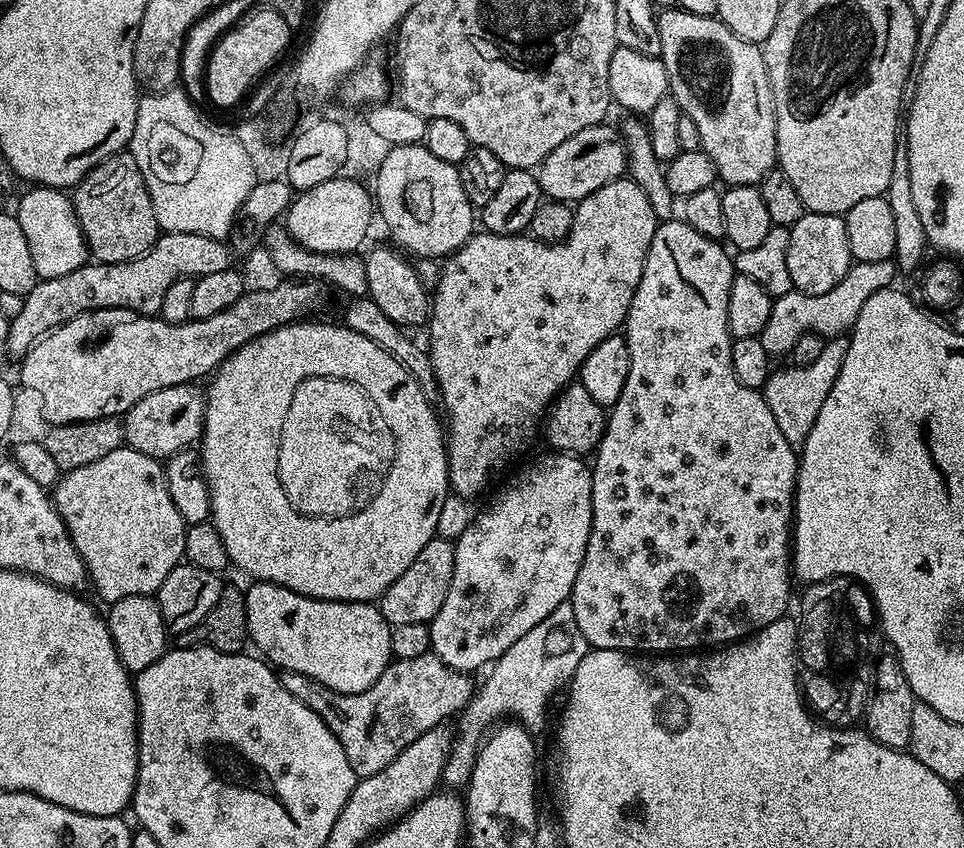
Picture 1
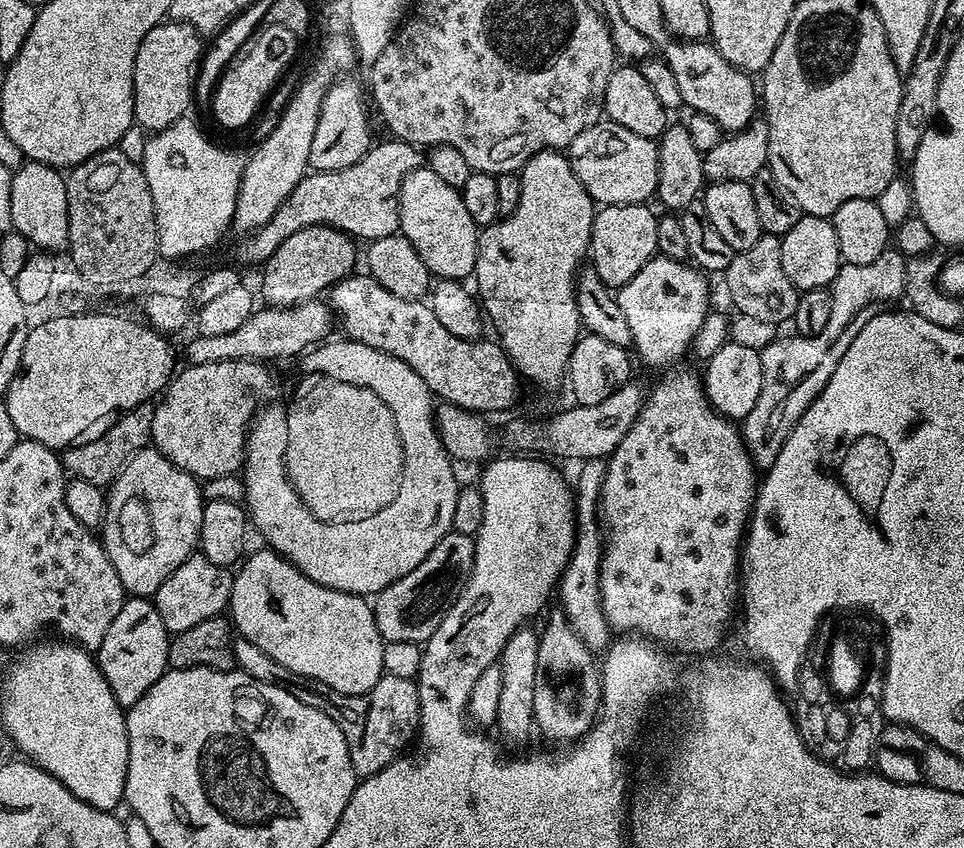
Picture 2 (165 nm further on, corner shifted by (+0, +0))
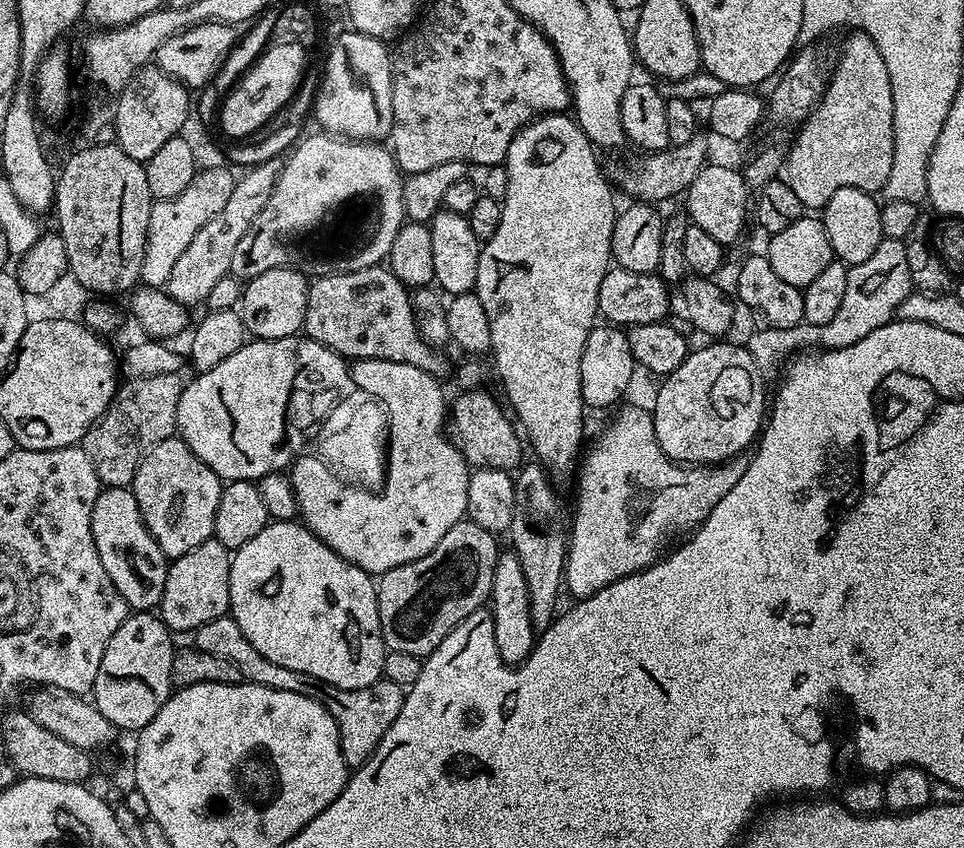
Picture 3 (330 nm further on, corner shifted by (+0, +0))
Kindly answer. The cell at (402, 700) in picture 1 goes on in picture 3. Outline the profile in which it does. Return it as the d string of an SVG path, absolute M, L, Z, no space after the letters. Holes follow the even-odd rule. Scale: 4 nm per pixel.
M225 614L214 618L214 622L206 622L206 626L196 629L194 639L196 639L194 640L195 647L206 650L206 654L218 654L218 658L226 658L226 662L234 662L234 666L238 666L241 681L258 686L270 686L270 690L290 690L294 694L314 698L319 704L326 706L326 710L334 718L340 731L342 758L348 764L349 769L360 768L368 761L368 755L375 750L378 742L382 742L386 730L390 730L394 718L398 718L398 710L402 710L402 702L406 695L405 689L399 688L397 684L389 680L381 678L362 690L342 690L338 686L324 684L310 674L302 674L298 670L286 670L286 666L278 666L278 662L270 662L270 658L258 654L258 650L250 646L250 641L246 639L246 634L242 634L242 626L238 626L235 615Z

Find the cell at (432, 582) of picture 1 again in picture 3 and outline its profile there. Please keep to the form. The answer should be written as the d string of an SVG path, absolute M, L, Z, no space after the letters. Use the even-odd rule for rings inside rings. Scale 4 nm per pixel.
M465 518L450 526L446 534L442 534L442 542L438 542L438 546L430 550L430 554L414 562L406 562L402 566L394 566L388 572L379 573L376 580L376 597L385 649L390 652L403 650L406 654L427 658L439 646L442 638L446 638L446 634L450 634L450 630L454 630L454 626L462 622L462 618L485 607L492 594L496 560L501 554L501 549L496 548L496 540L497 537L493 533L482 530L482 526Z

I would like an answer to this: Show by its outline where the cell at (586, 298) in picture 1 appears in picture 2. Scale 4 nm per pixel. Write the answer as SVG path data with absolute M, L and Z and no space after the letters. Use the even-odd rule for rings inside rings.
M647 203L605 204L596 213L592 223L592 241L588 243L590 267L598 274L598 278L602 278L602 282L613 290L618 290L623 284L630 282L630 278L634 278L634 274L638 274L638 270L642 270L642 266L646 266L646 262L657 255L658 216L648 207Z

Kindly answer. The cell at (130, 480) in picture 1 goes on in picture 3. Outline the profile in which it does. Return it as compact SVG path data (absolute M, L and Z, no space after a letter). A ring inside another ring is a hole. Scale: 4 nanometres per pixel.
M179 435L158 442L141 456L130 487L150 534L165 556L181 556L186 550L194 550L194 546L213 539L214 514L218 514L222 481L206 462L192 453Z

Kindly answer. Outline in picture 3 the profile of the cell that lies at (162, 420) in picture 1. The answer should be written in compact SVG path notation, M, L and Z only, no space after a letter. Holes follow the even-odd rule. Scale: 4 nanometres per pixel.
M303 334L277 340L249 339L230 358L222 358L218 366L193 377L178 398L176 430L192 453L224 482L259 482L266 474L285 471L305 451L308 431L319 429L333 406L353 387L349 361Z

